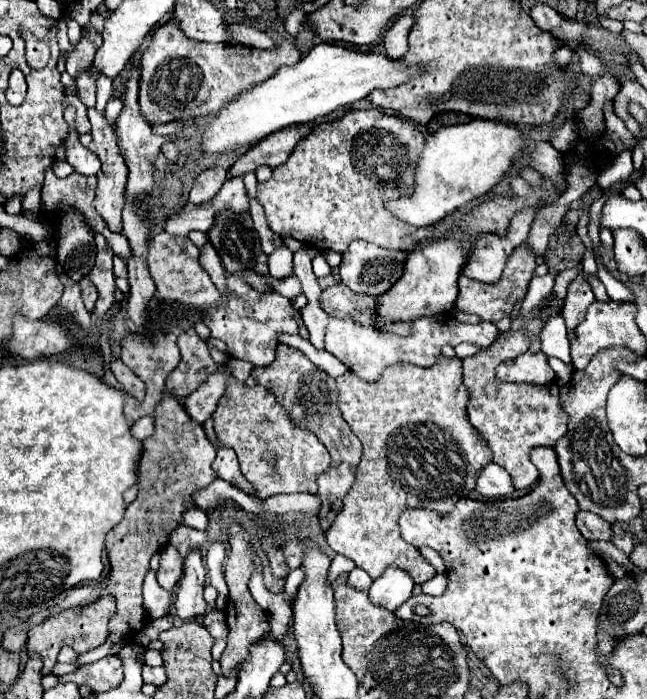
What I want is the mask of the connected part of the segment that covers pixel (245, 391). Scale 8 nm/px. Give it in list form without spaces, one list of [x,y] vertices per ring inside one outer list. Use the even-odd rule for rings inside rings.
[[[230,378],[228,390],[214,412],[214,430],[222,444],[234,448],[244,476],[254,484],[256,494],[262,500],[272,494],[288,492],[316,494],[316,476],[330,466],[330,454],[324,444],[320,444],[316,434],[290,420],[284,406],[276,400],[276,394],[262,386],[252,388],[238,384],[236,378]],[[266,450],[276,454],[276,470],[262,460]]]

